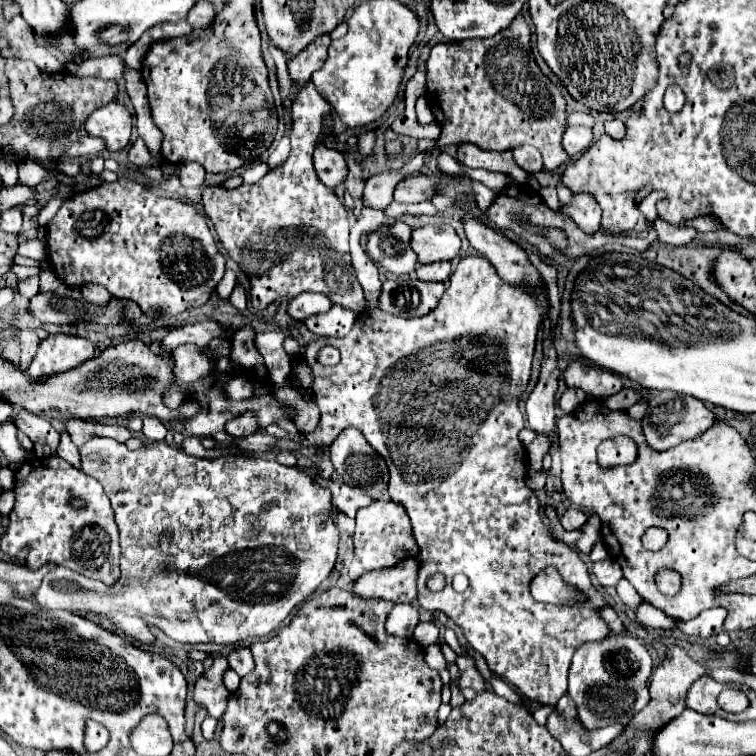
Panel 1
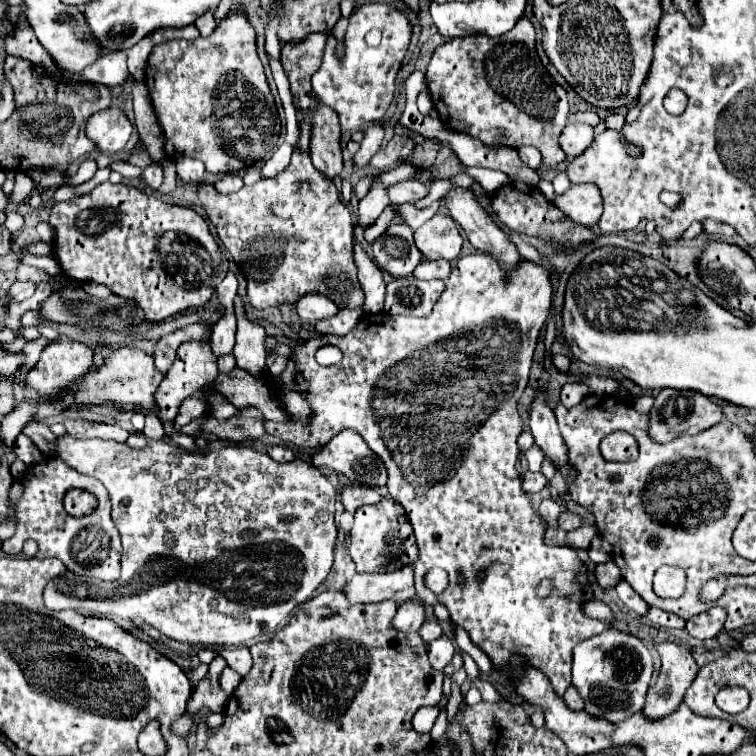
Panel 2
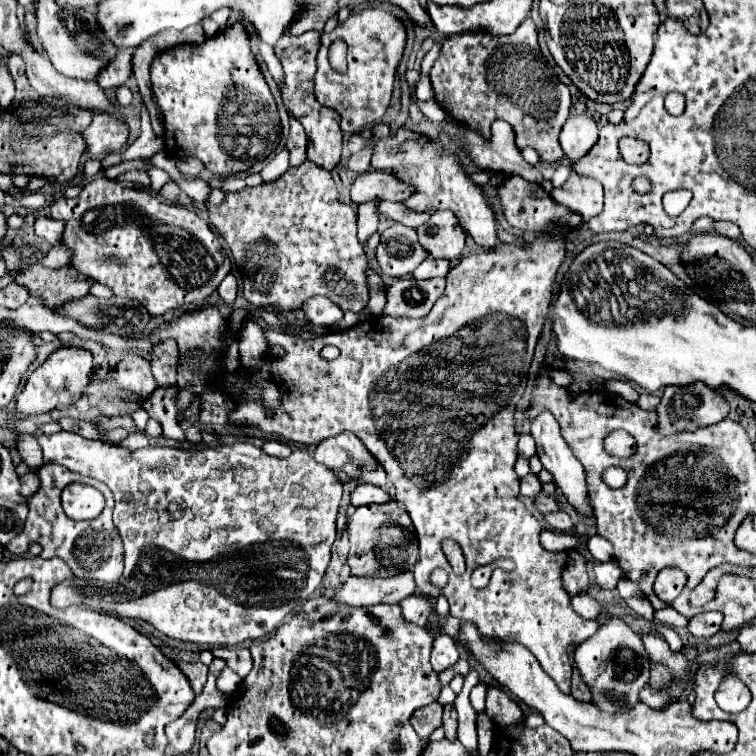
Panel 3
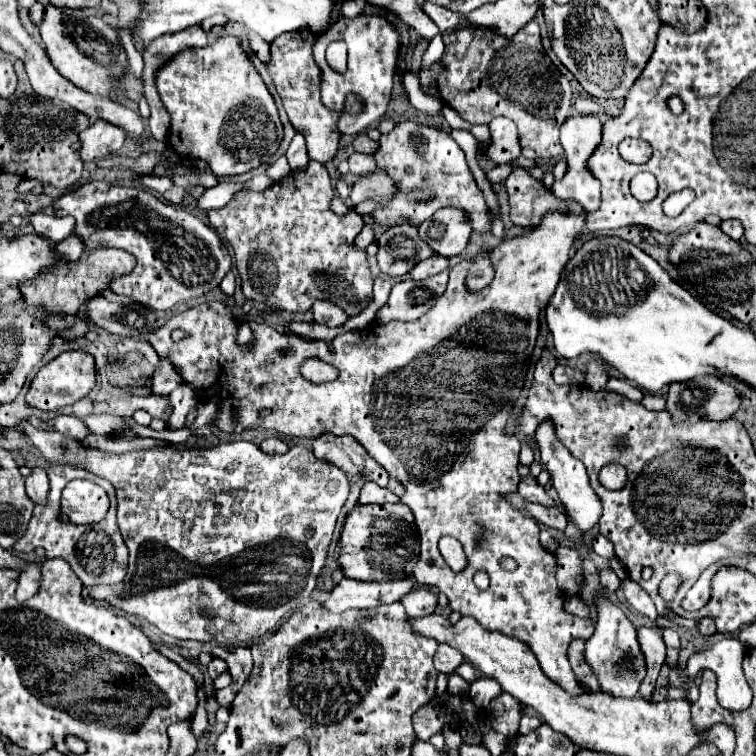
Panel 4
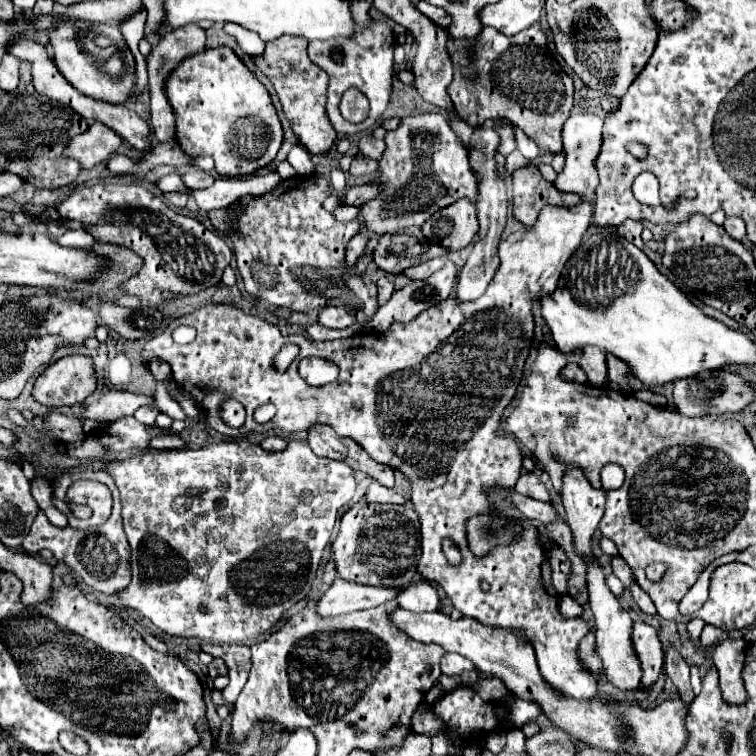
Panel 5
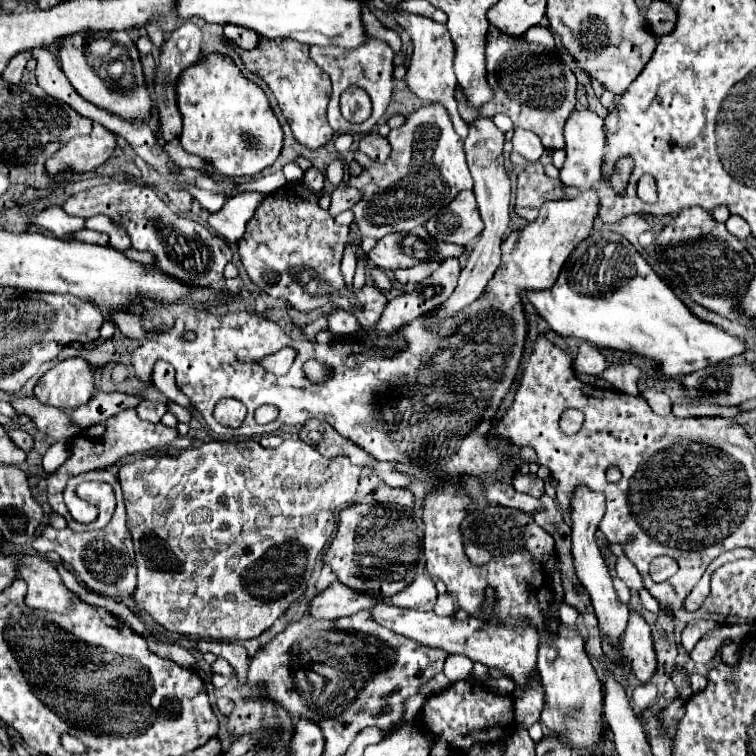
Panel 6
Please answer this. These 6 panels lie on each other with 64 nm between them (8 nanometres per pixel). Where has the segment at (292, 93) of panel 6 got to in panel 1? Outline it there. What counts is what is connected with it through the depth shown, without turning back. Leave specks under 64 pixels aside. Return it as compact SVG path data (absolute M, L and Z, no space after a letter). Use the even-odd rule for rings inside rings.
M320 36L298 56L288 58L288 70L296 84L304 84L312 76L312 72L322 68L328 56L328 46L330 46L330 36ZM318 148L318 152L314 152L314 168L320 182L330 190L336 190L348 176L344 154L330 148Z

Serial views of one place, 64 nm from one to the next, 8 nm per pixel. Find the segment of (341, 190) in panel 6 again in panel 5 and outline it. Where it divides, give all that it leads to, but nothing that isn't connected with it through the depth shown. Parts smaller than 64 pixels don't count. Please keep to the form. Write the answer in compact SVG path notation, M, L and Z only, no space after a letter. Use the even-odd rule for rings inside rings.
M364 182L364 184L358 184L354 188L348 188L348 192L346 192L346 196L344 196L342 202L358 206L358 204L364 204L368 200L374 200L378 196L382 196L382 188L378 188L378 184Z

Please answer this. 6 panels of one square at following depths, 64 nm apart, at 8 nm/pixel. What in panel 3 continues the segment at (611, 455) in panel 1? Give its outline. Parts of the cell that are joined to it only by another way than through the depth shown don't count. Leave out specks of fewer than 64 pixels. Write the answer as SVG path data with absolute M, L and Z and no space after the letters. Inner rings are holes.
M614 430L606 436L604 448L616 458L630 458L636 454L636 442L626 430Z

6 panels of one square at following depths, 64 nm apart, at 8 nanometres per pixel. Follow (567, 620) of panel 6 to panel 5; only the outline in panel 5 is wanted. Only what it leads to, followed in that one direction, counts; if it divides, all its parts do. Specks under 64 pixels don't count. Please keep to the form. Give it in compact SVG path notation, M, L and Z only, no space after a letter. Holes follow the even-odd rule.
M568 594L562 598L560 608L562 608L562 614L564 614L564 616L570 616L570 618L582 616L582 612L584 612L584 608L582 608L582 606L572 598L572 596L568 596Z

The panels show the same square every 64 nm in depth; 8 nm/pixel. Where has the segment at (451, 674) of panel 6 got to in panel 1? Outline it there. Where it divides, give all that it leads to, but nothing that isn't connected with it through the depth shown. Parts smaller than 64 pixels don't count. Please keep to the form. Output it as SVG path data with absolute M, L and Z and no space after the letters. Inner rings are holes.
M432 644L426 648L426 664L434 670L444 670L446 668L446 660L438 648L438 644Z

